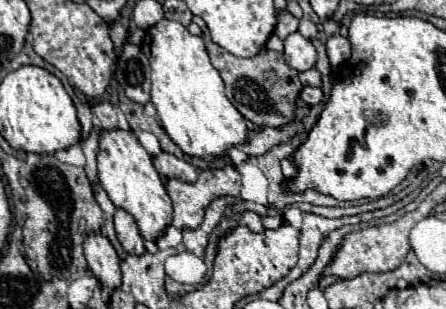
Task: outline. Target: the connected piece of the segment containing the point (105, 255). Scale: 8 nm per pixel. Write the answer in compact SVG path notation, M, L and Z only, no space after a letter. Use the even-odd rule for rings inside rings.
M93 231L87 233L83 247L85 247L87 265L93 271L93 275L101 281L101 285L109 289L119 287L121 269L119 269L119 257L113 243L101 231Z

